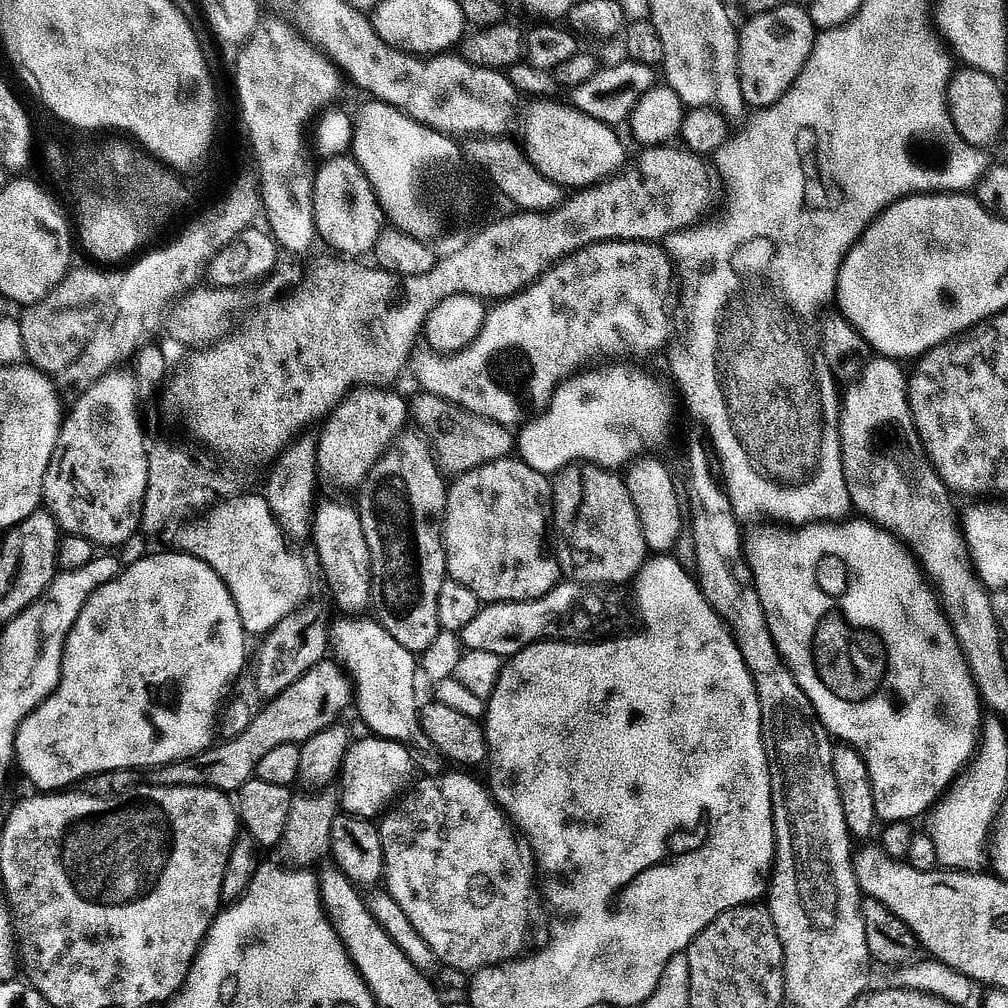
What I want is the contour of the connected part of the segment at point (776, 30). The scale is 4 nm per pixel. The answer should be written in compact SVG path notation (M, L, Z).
M782 6L773 12L761 16L753 16L749 24L739 29L740 34L740 85L745 105L749 109L759 110L777 104L796 84L798 74L808 65L810 54L816 45L818 29L810 18L808 8L804 6Z

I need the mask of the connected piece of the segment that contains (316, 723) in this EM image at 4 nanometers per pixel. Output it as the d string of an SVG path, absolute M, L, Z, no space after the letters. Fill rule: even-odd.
M331 659L306 670L294 686L282 690L275 698L267 701L264 709L257 711L250 727L234 740L217 743L200 756L168 764L155 773L157 788L213 788L225 794L238 794L246 782L250 782L258 770L265 754L283 744L305 744L318 730L326 730L337 723L340 716L354 704L354 688L344 670Z

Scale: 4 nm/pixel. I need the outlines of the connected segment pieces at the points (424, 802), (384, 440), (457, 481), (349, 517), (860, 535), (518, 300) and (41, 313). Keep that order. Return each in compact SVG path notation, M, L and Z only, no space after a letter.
M464 770L448 771L452 772L446 773L445 776L432 776L429 780L422 781L420 785L417 783L379 821L378 827L384 850L384 880L386 881L386 891L394 898L394 902L398 902L398 906L402 906L402 910L406 910L406 918L410 918L410 922L414 922L414 930L418 930L418 934L422 934L422 938L426 938L426 946L430 946L430 950L434 950L434 954L438 954L441 964L456 972L475 974L488 968L510 965L525 955L524 947L527 946L528 939L532 936L532 923L535 922L536 911L540 908L540 892L536 889L538 861L533 853L532 845L522 842L516 824L510 819L508 813L497 804L495 795L489 789L487 792L472 777L475 775Z
M361 386L352 389L348 397L344 399L332 413L323 421L324 433L319 433L318 443L318 462L320 463L321 473L328 476L334 483L342 488L359 489L363 482L374 470L374 466L384 457L385 452L391 448L397 436L405 431L406 425L410 420L410 404L407 399L403 400L396 392L388 392L384 386Z
M509 458L490 462L481 468L475 468L473 472L467 472L464 476L455 477L451 481L448 490L448 511L442 521L442 531L444 533L444 549L448 555L448 574L449 577L462 586L467 586L469 590L474 590L478 598L485 605L490 604L517 604L527 600L537 600L546 595L550 589L555 588L561 583L562 573L560 571L560 562L556 558L556 553L550 547L550 525L554 520L554 497L552 495L553 481L545 473L531 468L529 464L524 463L519 458Z
M321 503L314 513L310 540L316 543L316 556L324 571L324 580L341 613L367 613L372 603L372 563L370 548L366 546L366 534L362 534L359 511L344 504Z
M849 519L847 522L806 524L795 530L780 530L784 532L764 532L753 540L751 537L746 548L746 559L748 565L752 567L758 598L762 598L762 610L766 610L770 634L774 634L774 642L784 655L784 660L794 674L798 686L802 686L806 698L810 698L829 736L835 738L841 745L852 748L868 764L870 782L876 791L874 806L877 817L885 825L916 822L920 815L921 819L944 799L949 789L972 763L980 747L982 735L980 691L976 688L966 658L948 624L948 618L944 615L937 593L928 577L924 575L924 569L920 567L916 557L895 536L877 527L872 521L855 519Z
M610 241L608 243L591 245L549 268L536 283L529 288L525 288L518 295L499 301L489 311L478 338L474 338L474 342L470 342L470 346L466 346L461 352L445 354L433 350L425 350L426 352L413 351L410 359L410 372L416 375L417 382L421 384L419 387L423 391L434 394L443 400L448 400L451 404L456 404L467 412L473 412L475 416L493 420L513 430L523 429L525 424L535 420L540 413L548 410L548 404L554 398L554 394L562 384L572 379L573 376L591 369L593 366L603 365L605 362L640 362L636 360L644 360L647 356L658 355L671 342L672 335L676 332L675 267L677 265L674 263L673 258L669 256L667 247L661 246L656 242L628 243L626 241Z
M77 267L69 271L63 282L49 296L42 298L42 302L29 304L21 311L24 313L19 313L24 354L27 363L35 371L58 374L66 370L66 366L78 362L82 350L86 350L86 342L94 338L98 322L102 322L102 318L112 307L114 287L112 288L111 278L104 273L107 271L91 267Z

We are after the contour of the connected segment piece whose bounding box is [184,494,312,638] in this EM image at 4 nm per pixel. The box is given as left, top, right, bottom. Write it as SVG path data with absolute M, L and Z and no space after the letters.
M256 494L245 499L242 497L219 503L203 519L196 522L201 524L193 523L192 530L184 538L184 548L188 555L197 556L199 560L206 562L210 570L214 570L214 574L222 578L238 606L245 633L252 638L263 638L273 632L283 620L295 615L307 605L304 603L312 592L312 572L308 569L307 562L288 545L290 536L274 518L263 495Z

